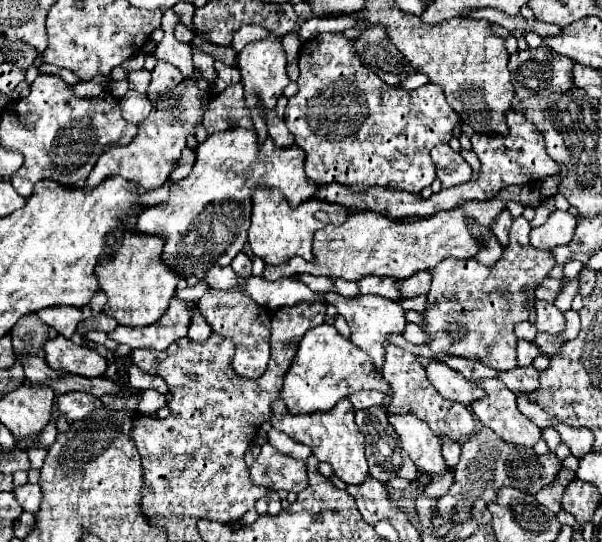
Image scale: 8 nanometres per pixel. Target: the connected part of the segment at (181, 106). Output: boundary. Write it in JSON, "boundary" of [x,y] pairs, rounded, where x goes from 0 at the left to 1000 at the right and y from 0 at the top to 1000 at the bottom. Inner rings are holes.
{"boundary":[[[322,140],[316,148],[299,151],[289,170],[279,181],[266,185],[259,199],[246,210],[246,218],[229,229],[229,247],[213,269],[186,269],[166,288],[143,332],[143,347],[153,351],[183,325],[203,325],[206,332],[223,336],[233,358],[266,347],[276,336],[279,321],[292,310],[299,280],[309,269],[309,251],[322,244],[322,232],[336,221],[342,199],[346,192],[332,188]]]}

